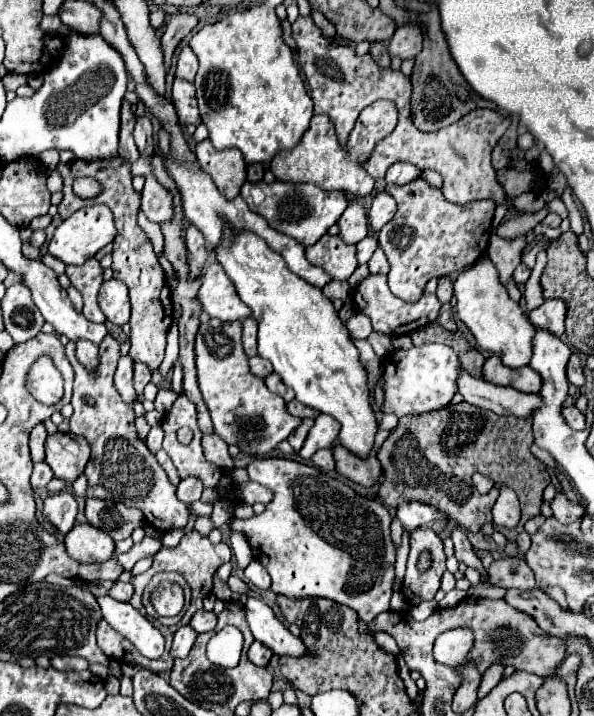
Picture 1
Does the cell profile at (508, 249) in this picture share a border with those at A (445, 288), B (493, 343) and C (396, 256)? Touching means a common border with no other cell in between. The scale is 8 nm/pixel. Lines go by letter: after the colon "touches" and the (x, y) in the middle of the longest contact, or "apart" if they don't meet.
A: apart
B: touches (500, 279)
C: touches (488, 244)

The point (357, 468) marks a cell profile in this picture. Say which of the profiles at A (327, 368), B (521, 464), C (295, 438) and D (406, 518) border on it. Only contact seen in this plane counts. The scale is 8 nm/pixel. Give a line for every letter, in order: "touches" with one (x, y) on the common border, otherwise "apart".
A: touches (357, 455)
B: touches (377, 452)
C: apart
D: apart

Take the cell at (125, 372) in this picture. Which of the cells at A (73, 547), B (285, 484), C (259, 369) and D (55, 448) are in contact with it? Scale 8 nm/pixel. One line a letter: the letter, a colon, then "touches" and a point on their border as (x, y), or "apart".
A: apart
B: apart
C: apart
D: apart

